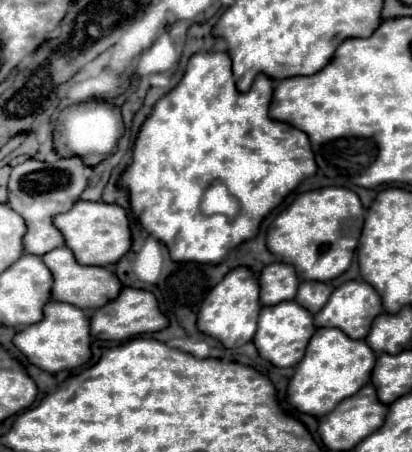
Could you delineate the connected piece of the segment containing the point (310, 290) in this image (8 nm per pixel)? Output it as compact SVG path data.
M302 282L296 294L296 302L304 306L308 312L316 314L324 302L328 302L328 294L332 294L332 286L326 282Z

